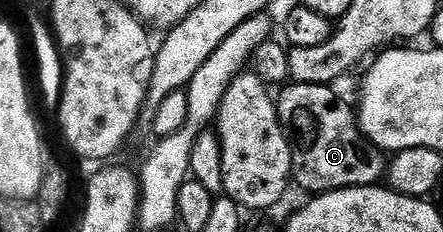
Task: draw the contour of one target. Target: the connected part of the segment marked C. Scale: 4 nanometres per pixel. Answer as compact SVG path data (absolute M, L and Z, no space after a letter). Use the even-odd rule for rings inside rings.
M292 82L277 95L279 124L291 150L291 174L310 193L369 187L385 175L384 152L366 142L357 128L357 115L331 85Z

